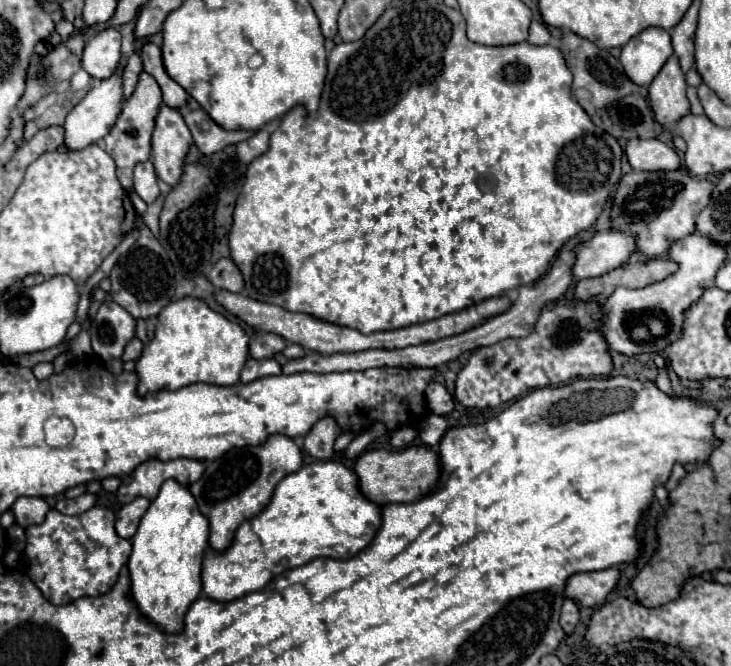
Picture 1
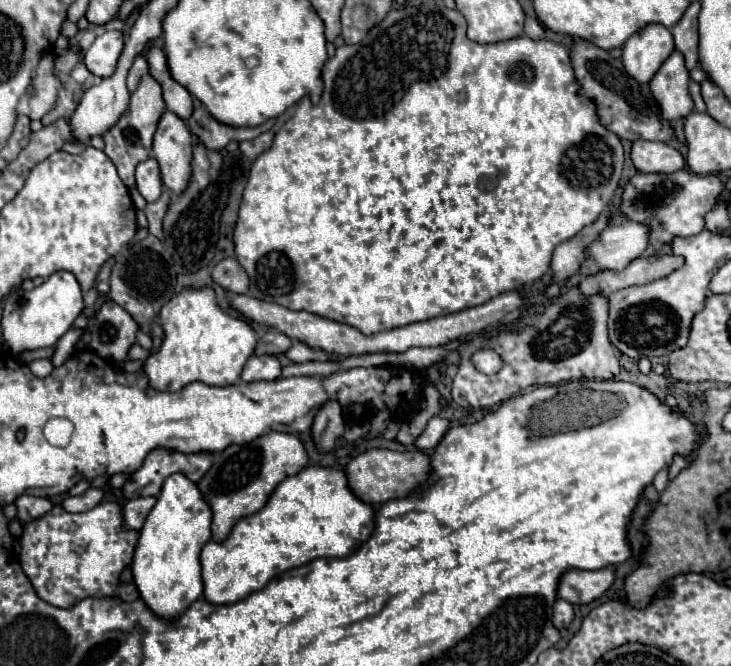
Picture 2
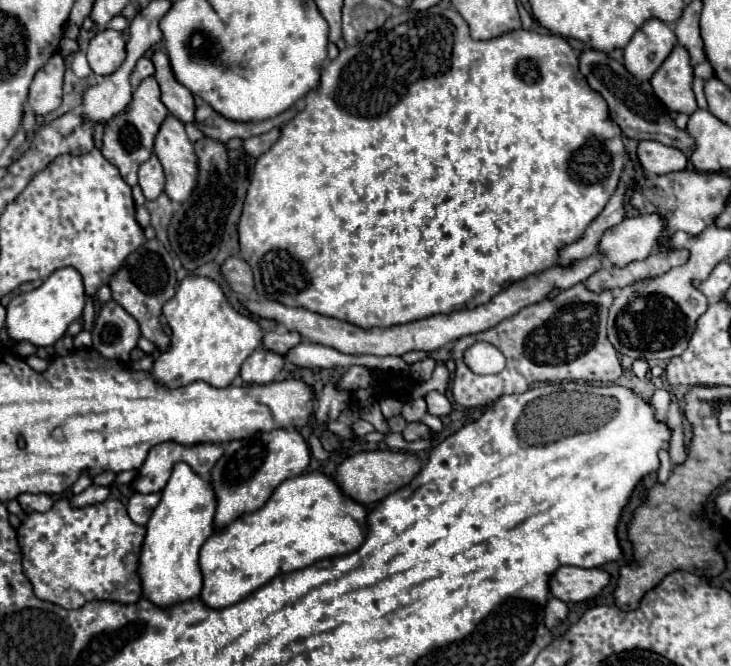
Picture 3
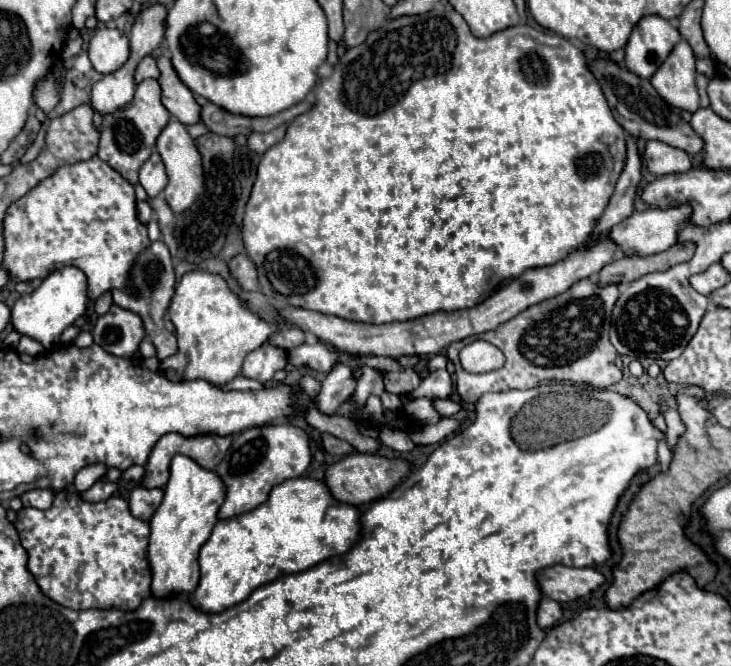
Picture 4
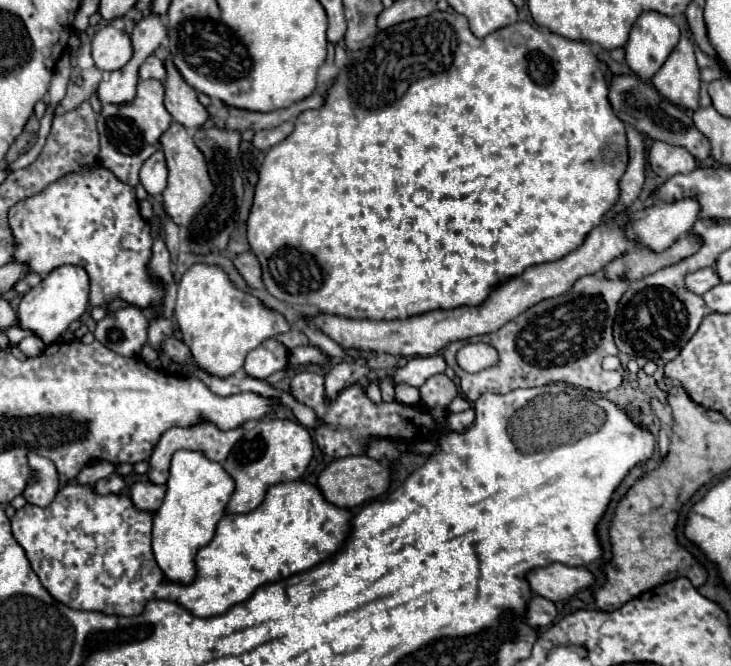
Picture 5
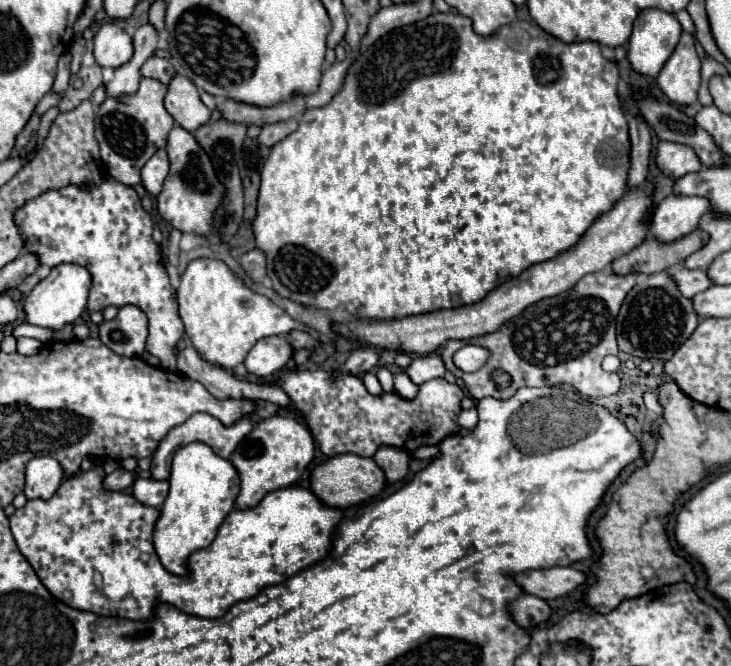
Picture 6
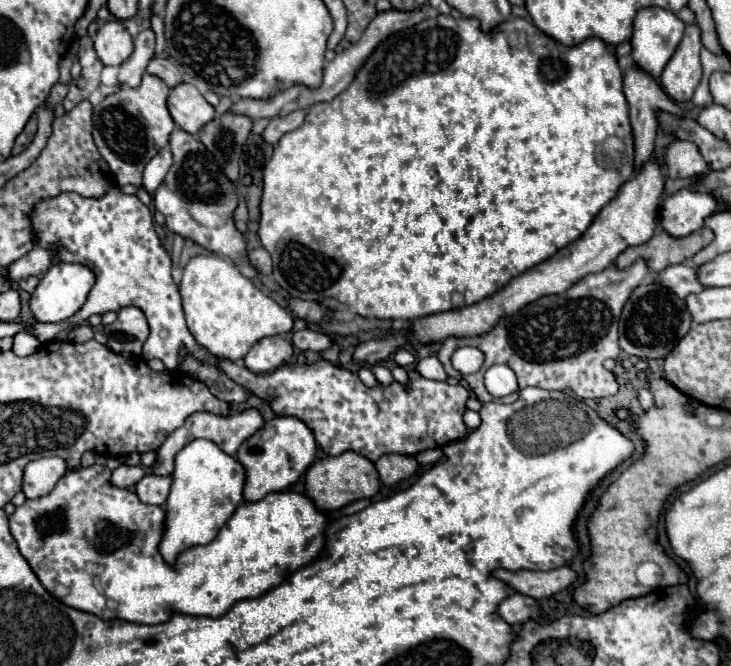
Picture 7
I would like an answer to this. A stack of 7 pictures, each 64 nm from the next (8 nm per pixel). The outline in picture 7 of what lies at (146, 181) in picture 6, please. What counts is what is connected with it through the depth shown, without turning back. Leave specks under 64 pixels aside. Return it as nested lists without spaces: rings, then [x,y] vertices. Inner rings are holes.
[[[164,146],[144,168],[144,188],[150,194],[154,194],[156,188],[162,184],[170,166],[172,166],[172,152],[170,152],[170,146]]]

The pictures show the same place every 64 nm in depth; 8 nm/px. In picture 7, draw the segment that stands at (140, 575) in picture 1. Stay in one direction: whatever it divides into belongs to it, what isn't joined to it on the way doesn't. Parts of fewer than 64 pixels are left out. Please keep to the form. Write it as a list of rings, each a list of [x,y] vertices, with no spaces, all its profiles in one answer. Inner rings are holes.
[[[192,440],[178,452],[176,468],[172,472],[172,488],[166,500],[166,530],[160,544],[166,562],[172,564],[182,550],[216,538],[216,532],[244,500],[244,480],[244,466],[212,440]]]

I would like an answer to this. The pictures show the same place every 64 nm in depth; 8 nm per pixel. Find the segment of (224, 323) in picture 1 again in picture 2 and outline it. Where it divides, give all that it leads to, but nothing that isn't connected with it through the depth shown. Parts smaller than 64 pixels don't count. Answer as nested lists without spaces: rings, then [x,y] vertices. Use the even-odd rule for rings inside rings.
[[[204,286],[204,288],[182,288],[160,310],[160,324],[164,328],[162,346],[144,364],[144,372],[146,372],[148,380],[150,380],[150,386],[156,388],[156,390],[176,392],[176,390],[184,388],[190,382],[204,382],[204,384],[212,384],[212,386],[236,384],[236,380],[240,378],[242,366],[254,354],[256,342],[258,342],[256,330],[246,320],[234,318],[234,316],[230,316],[228,312],[224,312],[218,306],[216,292],[210,286]]]

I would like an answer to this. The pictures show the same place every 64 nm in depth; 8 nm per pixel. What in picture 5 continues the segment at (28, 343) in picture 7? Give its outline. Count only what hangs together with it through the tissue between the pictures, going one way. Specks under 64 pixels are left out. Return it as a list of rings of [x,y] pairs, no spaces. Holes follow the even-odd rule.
[[[28,336],[28,338],[24,338],[24,340],[18,344],[18,348],[20,348],[22,354],[26,354],[26,356],[38,356],[38,354],[44,350],[44,342],[42,342],[38,336]]]

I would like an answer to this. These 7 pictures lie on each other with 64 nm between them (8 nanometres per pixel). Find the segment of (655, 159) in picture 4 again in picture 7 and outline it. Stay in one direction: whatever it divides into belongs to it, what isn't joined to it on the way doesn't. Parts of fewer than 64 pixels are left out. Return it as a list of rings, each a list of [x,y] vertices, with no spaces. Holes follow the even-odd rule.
[[[674,140],[674,144],[666,148],[666,164],[670,178],[692,178],[708,172],[700,150],[688,140]]]

